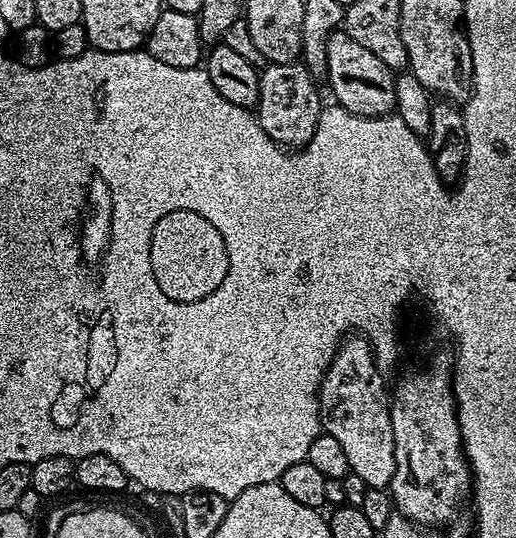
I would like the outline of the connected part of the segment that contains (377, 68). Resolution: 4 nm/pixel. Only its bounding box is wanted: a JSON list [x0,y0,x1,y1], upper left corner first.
[325,30,396,116]

